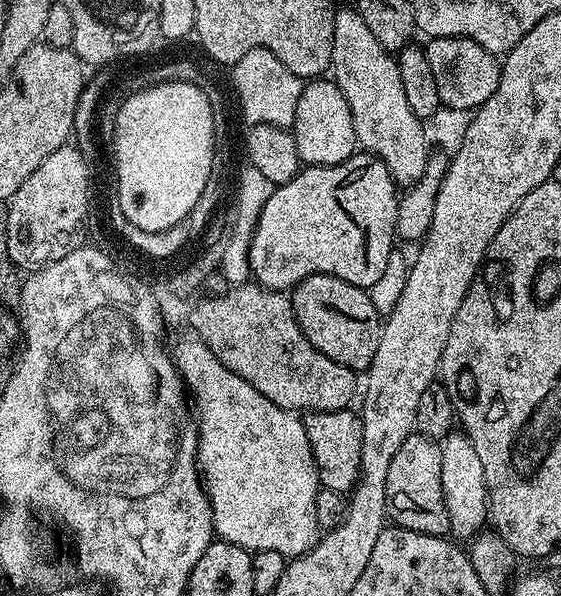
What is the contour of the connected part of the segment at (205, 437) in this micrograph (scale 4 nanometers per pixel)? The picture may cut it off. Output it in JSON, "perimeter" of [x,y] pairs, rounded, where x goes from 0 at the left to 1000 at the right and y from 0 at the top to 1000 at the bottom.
{"perimeter":[[[348,562],[335,564],[319,567],[310,576],[308,586],[305,579],[305,597],[317,626],[323,628],[323,638],[330,641],[333,666],[340,674],[340,686],[348,695],[348,705],[351,708],[351,777],[355,792],[362,802],[365,827],[373,832],[373,849],[380,859],[381,896],[392,906],[403,908],[405,911],[419,911],[426,918],[446,924],[463,924],[467,928],[497,924],[497,931],[510,938],[538,935],[569,906],[569,883],[565,879],[565,866],[561,864],[561,837],[565,836],[569,809],[565,804],[561,770],[554,757],[554,743],[547,737],[542,705],[528,691],[483,676],[483,669],[476,669],[476,663],[469,663],[462,656],[455,656],[455,649],[447,649],[447,643],[440,643],[440,636],[433,636],[426,629],[419,629],[419,622],[398,616],[398,609],[390,602],[383,602],[378,589],[353,565]]]}

